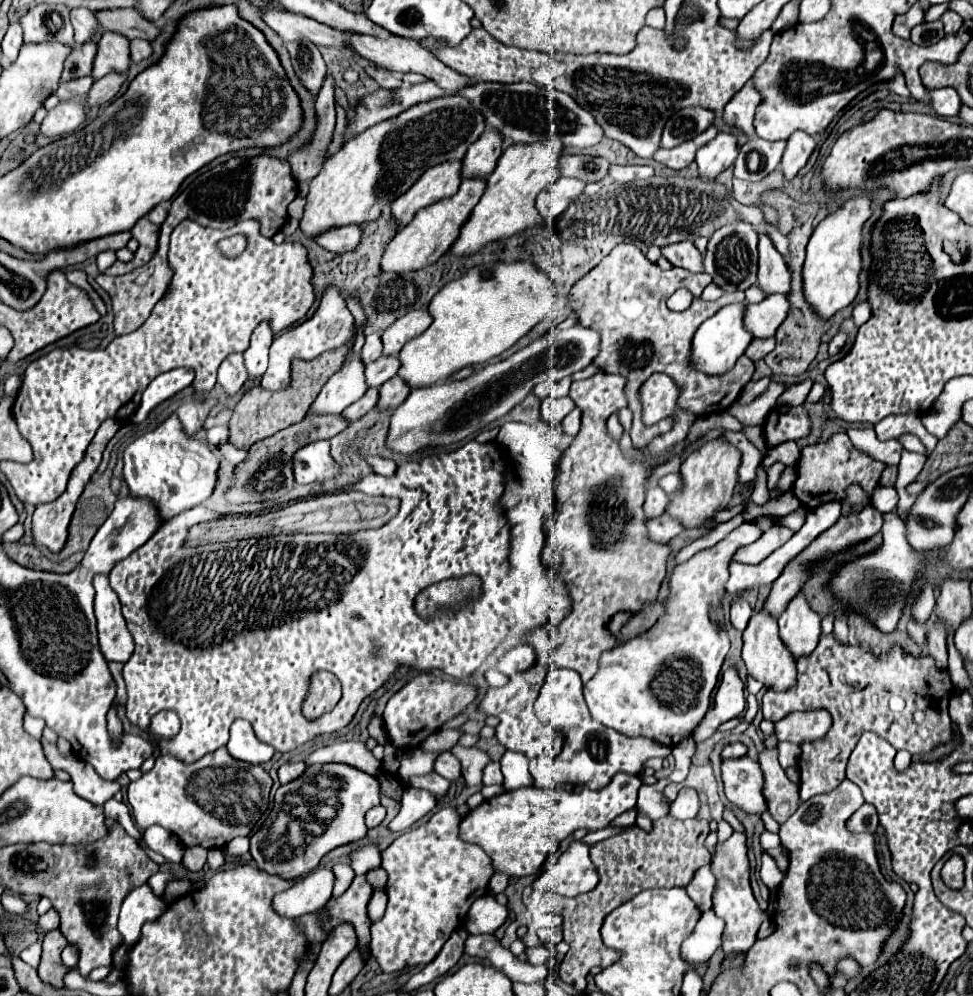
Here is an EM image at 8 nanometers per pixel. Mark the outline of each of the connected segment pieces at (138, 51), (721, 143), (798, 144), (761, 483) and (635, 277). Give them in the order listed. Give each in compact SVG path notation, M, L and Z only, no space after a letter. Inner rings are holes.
M131 39L129 49L131 49L131 61L133 63L137 63L137 61L141 61L141 59L151 55L151 45L145 39Z
M719 133L713 141L697 151L697 165L699 165L699 179L715 181L719 173L733 165L737 159L737 141L729 133Z
M795 131L789 141L787 141L787 149L783 153L783 173L787 179L793 179L801 167L805 167L809 155L813 153L817 141L813 135L805 135L805 131Z
M763 463L759 465L759 471L757 471L757 479L755 479L755 489L751 493L751 499L755 505L763 505L767 503L769 499L769 491L767 491L767 475L765 475L765 469L763 469Z
M619 243L597 267L593 267L593 271L581 277L569 293L569 309L579 317L579 325L597 329L601 335L601 351L597 359L593 359L593 365L601 367L607 373L623 375L627 379L625 397L627 397L629 409L633 411L631 441L637 449L645 449L651 443L651 439L671 431L675 425L673 417L667 417L665 421L653 427L645 427L641 423L641 405L637 403L637 389L655 371L667 373L677 383L677 387L681 389L677 407L697 417L719 413L721 409L725 409L725 403L727 407L731 407L755 373L753 361L747 359L745 355L737 361L737 365L727 375L707 377L703 373L689 369L689 363L691 363L689 347L697 327L721 307L729 303L745 301L745 293L741 291L725 293L717 301L701 301L699 295L709 285L709 281L711 279L707 273L687 273L685 269L679 267L661 270L655 263L651 263L641 253L641 249L637 249L633 243ZM679 287L689 289L695 297L693 305L681 313L671 311L667 307L667 299Z

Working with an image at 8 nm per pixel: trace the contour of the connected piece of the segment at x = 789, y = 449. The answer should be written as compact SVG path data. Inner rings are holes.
M785 441L785 443L769 449L767 455L765 455L765 469L775 461L781 461L783 465L797 465L799 447L795 445L795 441Z

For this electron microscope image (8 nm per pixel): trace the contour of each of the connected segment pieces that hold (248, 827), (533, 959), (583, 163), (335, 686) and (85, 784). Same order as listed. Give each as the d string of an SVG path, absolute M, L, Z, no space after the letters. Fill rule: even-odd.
M223 747L213 753L207 753L205 757L201 757L191 765L177 761L171 755L159 755L155 767L149 773L141 775L141 779L137 779L135 783L129 783L127 797L135 813L137 827L147 829L151 825L161 825L167 831L175 833L185 847L201 845L205 849L213 849L227 845L231 839L239 835L251 835L255 823L267 811L269 791L271 791L271 777L261 765L249 765L245 761L233 759L229 751Z
M537 945L537 947L529 947L529 949L525 951L525 955L527 955L527 963L541 965L541 963L547 963L549 951L547 951L547 947L543 947L543 945Z
M563 155L559 167L561 177L575 177L585 183L591 183L607 177L609 161L605 157L591 157L591 155Z
M317 671L309 683L309 695L303 703L303 715L307 719L315 719L327 711L331 711L341 699L341 683L329 671Z
M41 739L43 743L43 749L45 749L45 757L47 761L51 763L53 769L65 769L69 775L71 775L71 781L75 783L75 793L87 801L93 801L95 805L104 805L109 799L113 798L117 791L121 791L121 785L117 781L111 781L111 783L105 783L97 773L95 769L81 761L79 757L75 755L69 755L69 757L63 757L59 751L57 751L57 745L51 745L47 743L45 739Z

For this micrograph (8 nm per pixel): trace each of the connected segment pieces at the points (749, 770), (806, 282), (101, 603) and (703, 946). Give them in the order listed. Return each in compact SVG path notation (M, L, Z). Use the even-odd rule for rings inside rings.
M739 741L723 749L721 757L725 759L723 761L725 795L735 807L747 813L763 815L767 811L763 799L763 773L759 763L751 761L745 755L747 755L747 747ZM729 757L739 757L739 759L729 759Z
M855 197L847 201L841 209L823 219L807 245L807 259L803 265L803 295L809 309L821 319L827 321L837 311L853 303L859 289L859 271L861 271L861 227L869 219L871 207L867 197ZM829 277L829 291L827 291Z
M95 575L93 585L101 651L107 661L125 663L133 655L135 643L121 615L121 601L117 599L117 593L109 587L107 575Z
M705 911L701 915L701 921L697 923L693 935L683 941L681 957L687 963L701 963L707 961L715 949L721 945L721 933L723 933L723 919L719 919L713 911Z

